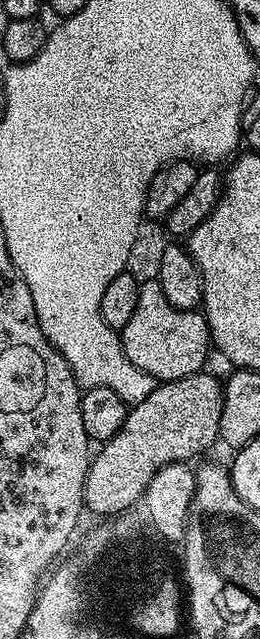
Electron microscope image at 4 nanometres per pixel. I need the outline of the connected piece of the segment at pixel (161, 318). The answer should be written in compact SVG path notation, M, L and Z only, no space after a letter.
M158 279L143 280L137 294L137 310L133 310L133 318L121 330L123 349L137 366L137 370L145 370L156 382L180 380L194 372L204 371L207 360L207 347L212 347L211 331L207 328L207 318L202 311L186 312L177 310L165 298L165 290L161 290Z

